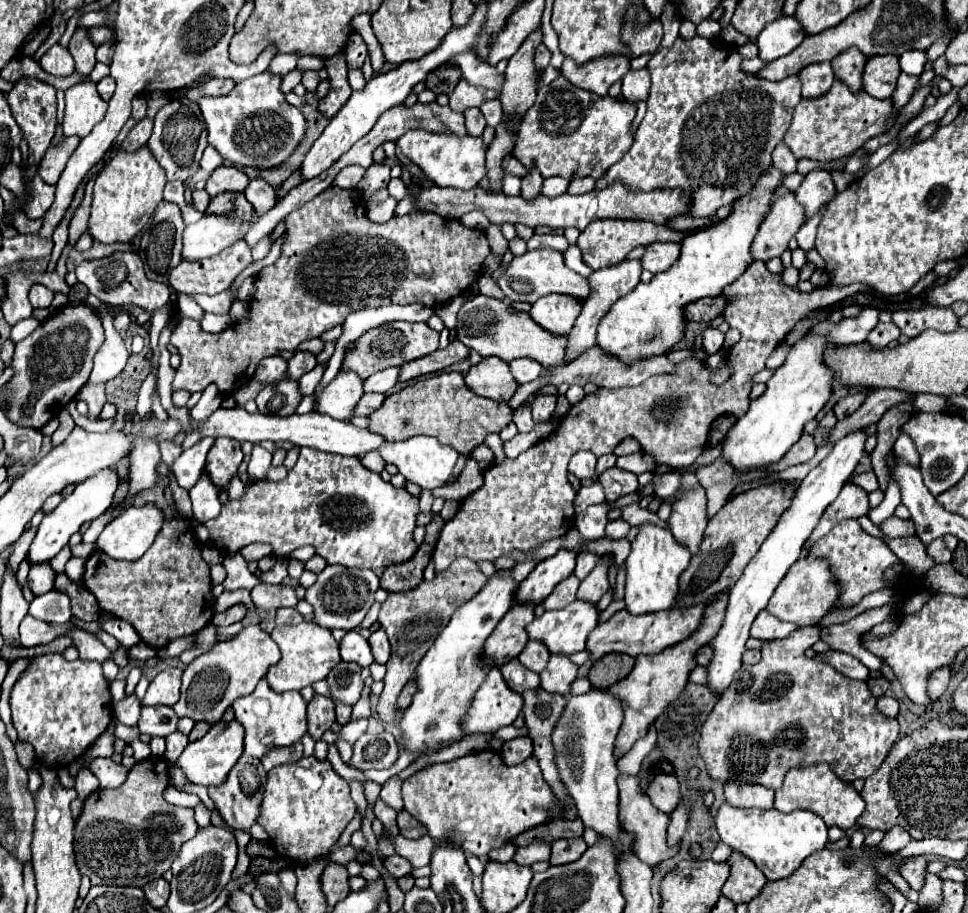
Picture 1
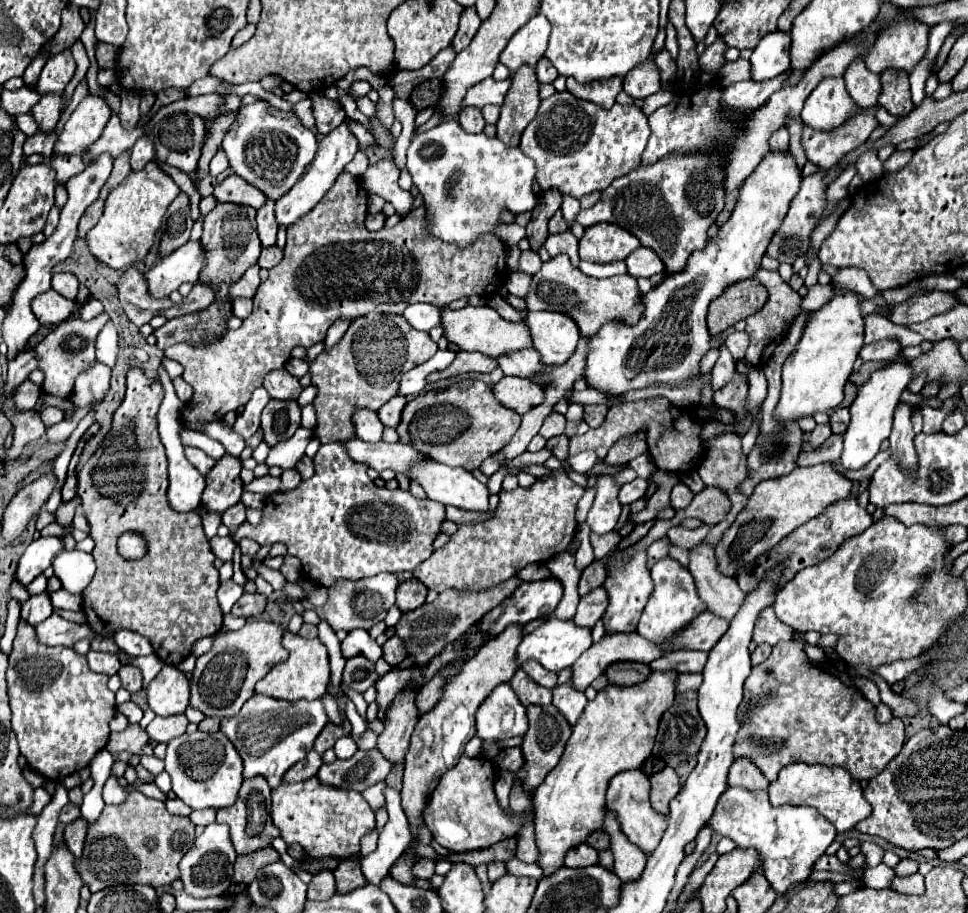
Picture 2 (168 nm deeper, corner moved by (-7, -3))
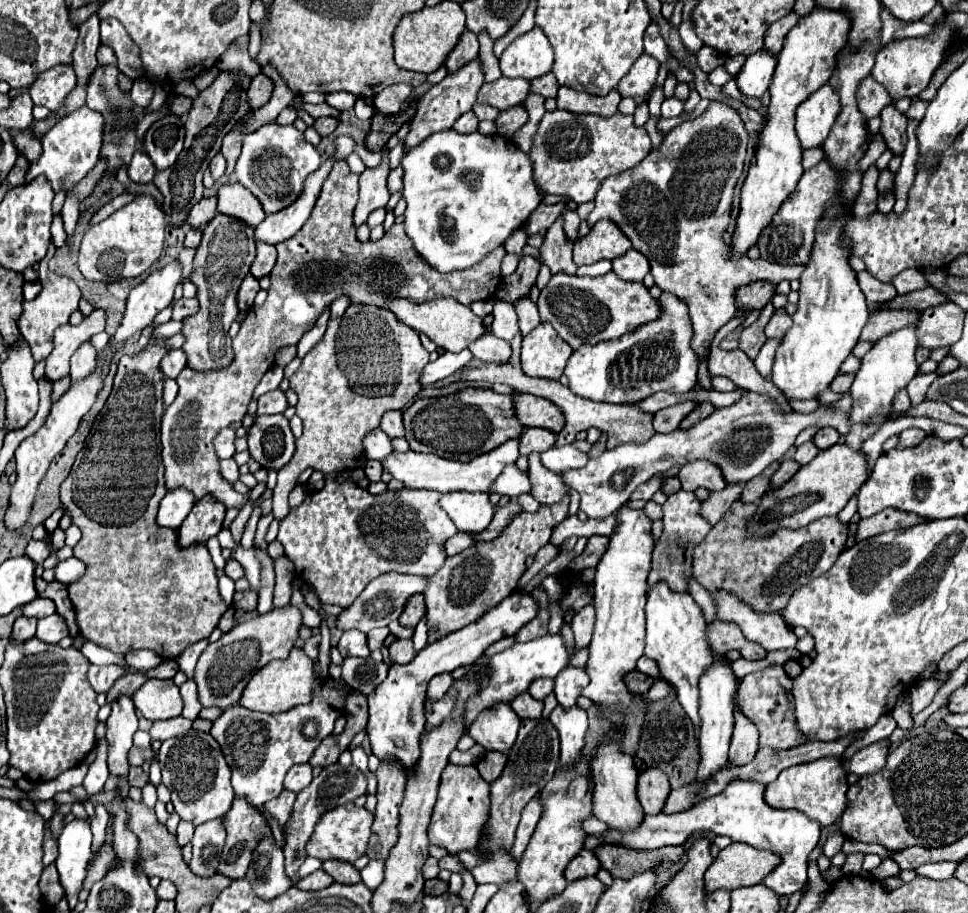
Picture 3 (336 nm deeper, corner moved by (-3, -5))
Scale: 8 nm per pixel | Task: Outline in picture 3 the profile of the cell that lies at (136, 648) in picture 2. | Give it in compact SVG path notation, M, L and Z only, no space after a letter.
M140 649L140 651L130 651L128 655L124 655L126 663L138 671L142 669L152 669L156 667L162 659L154 653L154 651L148 651L148 649Z

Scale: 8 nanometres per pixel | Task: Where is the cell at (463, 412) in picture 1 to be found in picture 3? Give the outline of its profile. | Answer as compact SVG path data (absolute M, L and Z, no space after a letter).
M466 387L446 397L416 399L404 411L404 429L404 437L412 451L434 453L444 459L466 463L468 459L474 459L476 455L492 451L504 441L518 437L524 427L516 419L510 395L498 395L492 389Z

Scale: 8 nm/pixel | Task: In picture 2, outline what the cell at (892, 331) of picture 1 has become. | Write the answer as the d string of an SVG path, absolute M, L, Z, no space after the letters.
M886 339L872 345L864 345L860 351L860 357L862 361L888 361L890 357L896 357L900 349L902 349L900 343L896 343L894 339Z

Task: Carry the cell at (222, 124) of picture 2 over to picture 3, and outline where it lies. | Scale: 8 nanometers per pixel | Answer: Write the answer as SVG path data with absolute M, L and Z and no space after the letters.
M264 73L256 75L250 83L250 89L248 89L248 105L250 109L260 109L262 105L266 105L272 97L272 91L274 91L274 83L272 79L268 79Z

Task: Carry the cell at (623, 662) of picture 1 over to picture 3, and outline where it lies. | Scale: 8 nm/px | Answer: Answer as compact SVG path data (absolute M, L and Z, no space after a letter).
M632 671L632 673L628 673L624 677L624 683L626 683L630 693L646 693L652 687L654 679L644 675L644 673L640 673L640 671Z

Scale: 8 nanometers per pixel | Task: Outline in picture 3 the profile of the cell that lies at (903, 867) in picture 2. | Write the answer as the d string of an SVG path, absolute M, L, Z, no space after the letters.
M884 859L884 861L880 863L880 867L876 867L876 869L872 871L872 875L874 875L876 879L894 877L894 875L898 875L898 873L900 873L900 867L898 867L898 863L894 863L894 859Z

